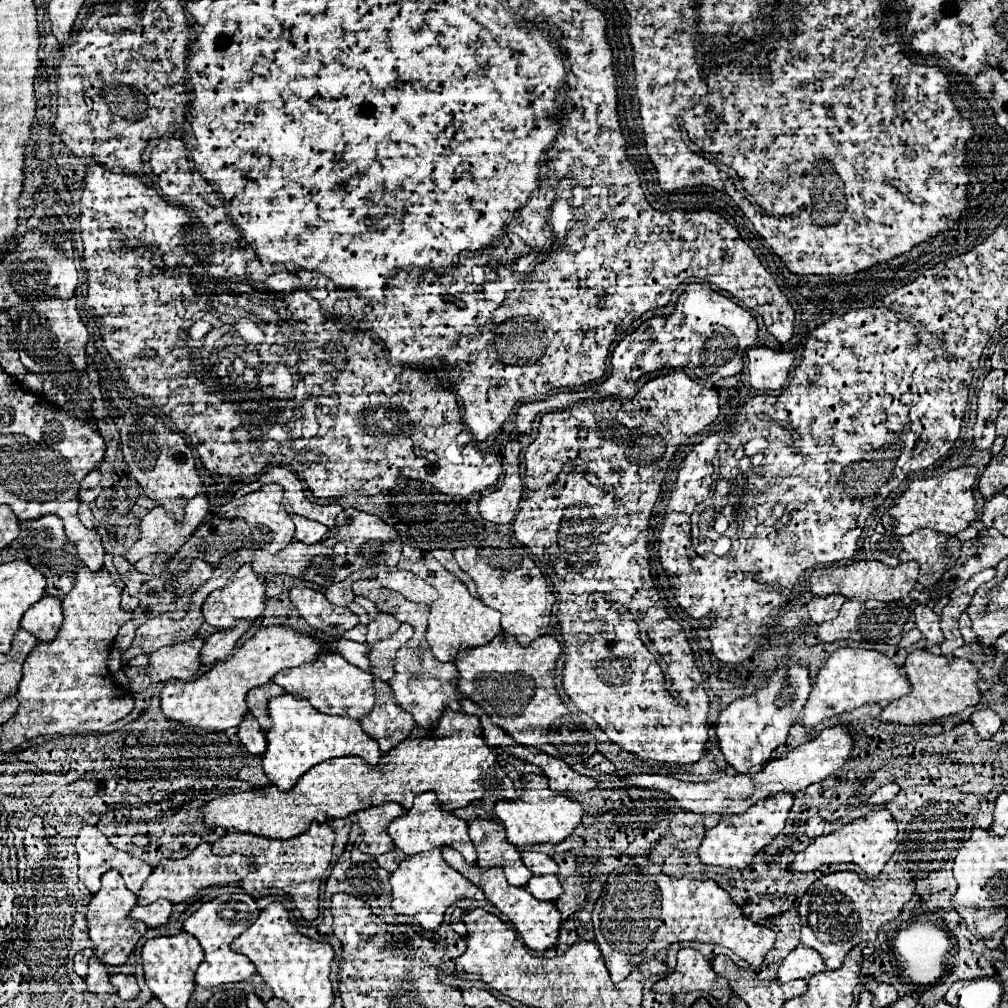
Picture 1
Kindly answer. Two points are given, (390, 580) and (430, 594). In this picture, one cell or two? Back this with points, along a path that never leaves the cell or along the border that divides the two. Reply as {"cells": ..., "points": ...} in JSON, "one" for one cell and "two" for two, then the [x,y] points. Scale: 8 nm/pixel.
{"cells":"one","points":[[408,590]]}

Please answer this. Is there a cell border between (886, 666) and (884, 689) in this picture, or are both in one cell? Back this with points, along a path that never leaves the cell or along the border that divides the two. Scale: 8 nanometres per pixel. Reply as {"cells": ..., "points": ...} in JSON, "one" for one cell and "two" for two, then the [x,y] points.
{"cells":"one","points":[[887,678]]}

